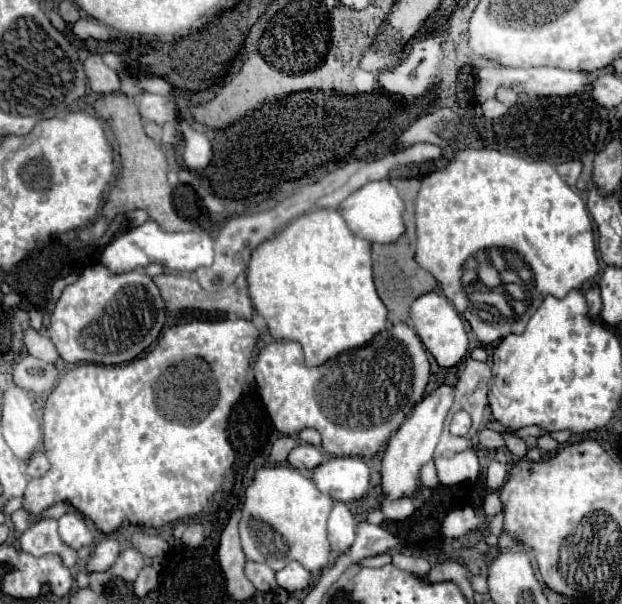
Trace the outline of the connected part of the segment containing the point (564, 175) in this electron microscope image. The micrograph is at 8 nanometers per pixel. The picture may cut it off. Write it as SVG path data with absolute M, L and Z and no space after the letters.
M567 161L567 163L559 165L557 171L559 171L561 179L563 179L569 187L575 187L575 181L577 181L577 177L579 177L579 173L581 173L581 163L579 163L579 161Z

